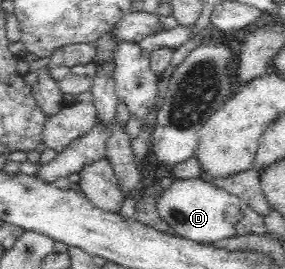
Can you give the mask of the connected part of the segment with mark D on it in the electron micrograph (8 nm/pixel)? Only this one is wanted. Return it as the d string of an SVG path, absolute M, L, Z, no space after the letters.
M201 177L195 179L174 179L173 184L163 189L157 200L156 212L159 218L173 228L177 237L185 237L193 242L217 242L223 238L243 236L243 234L267 234L264 219L258 216L249 206L243 206L242 201L225 190L218 188L213 183L205 181Z

